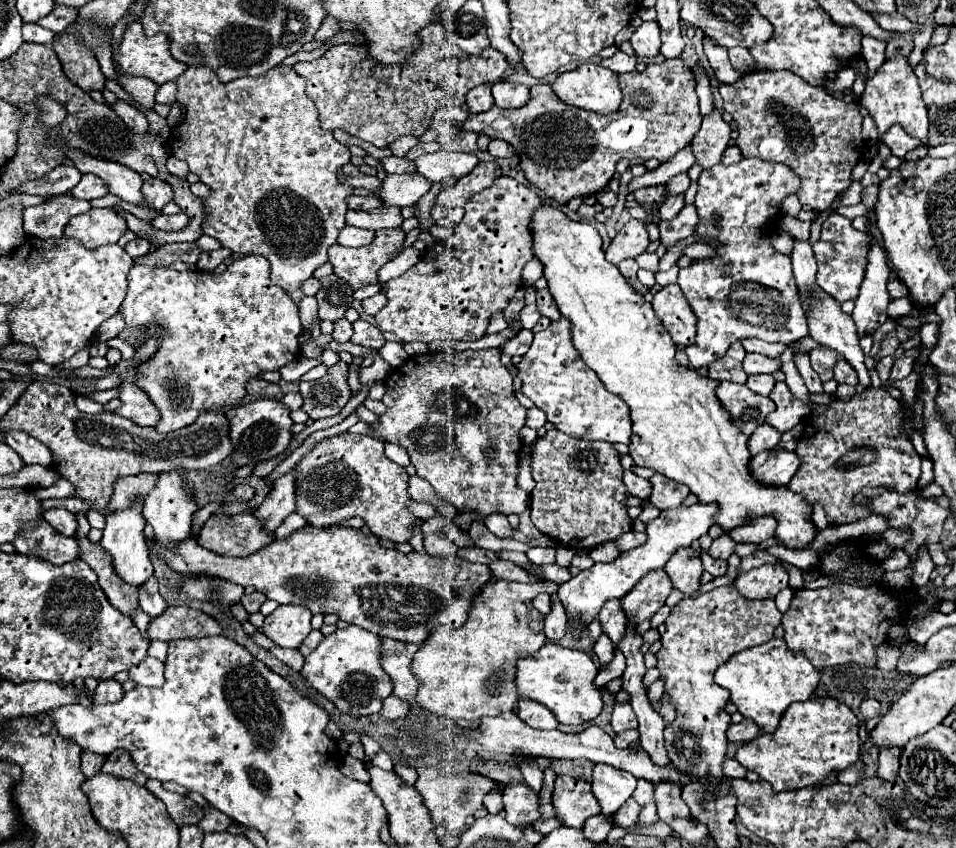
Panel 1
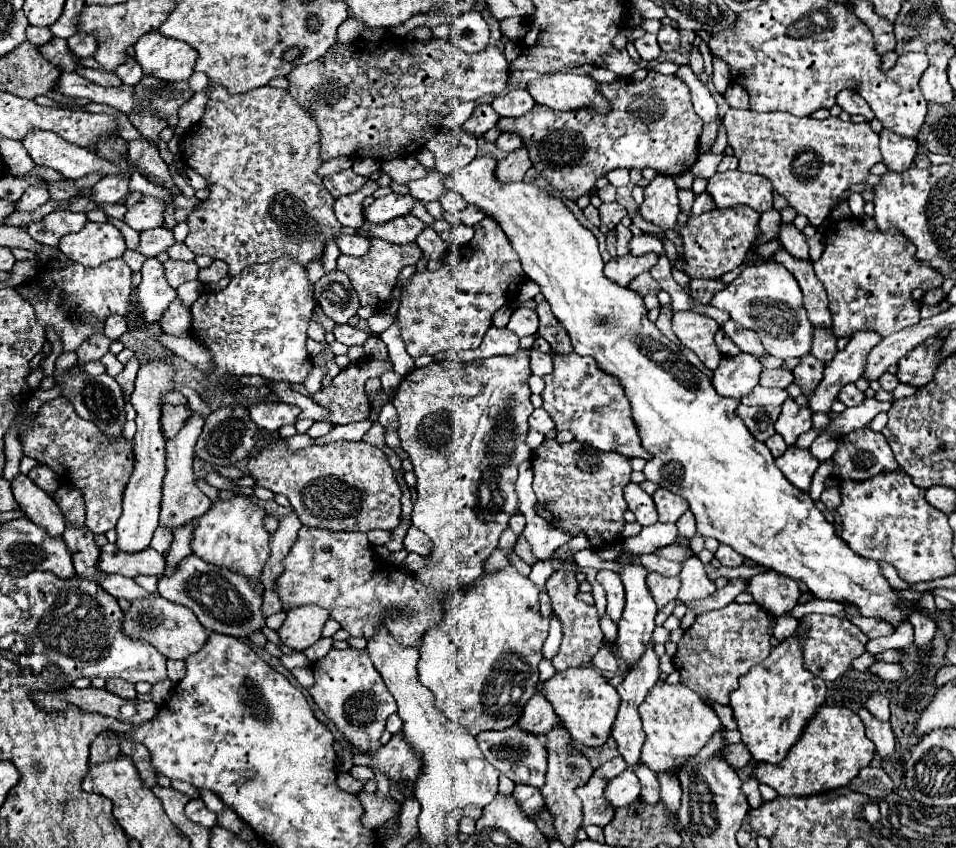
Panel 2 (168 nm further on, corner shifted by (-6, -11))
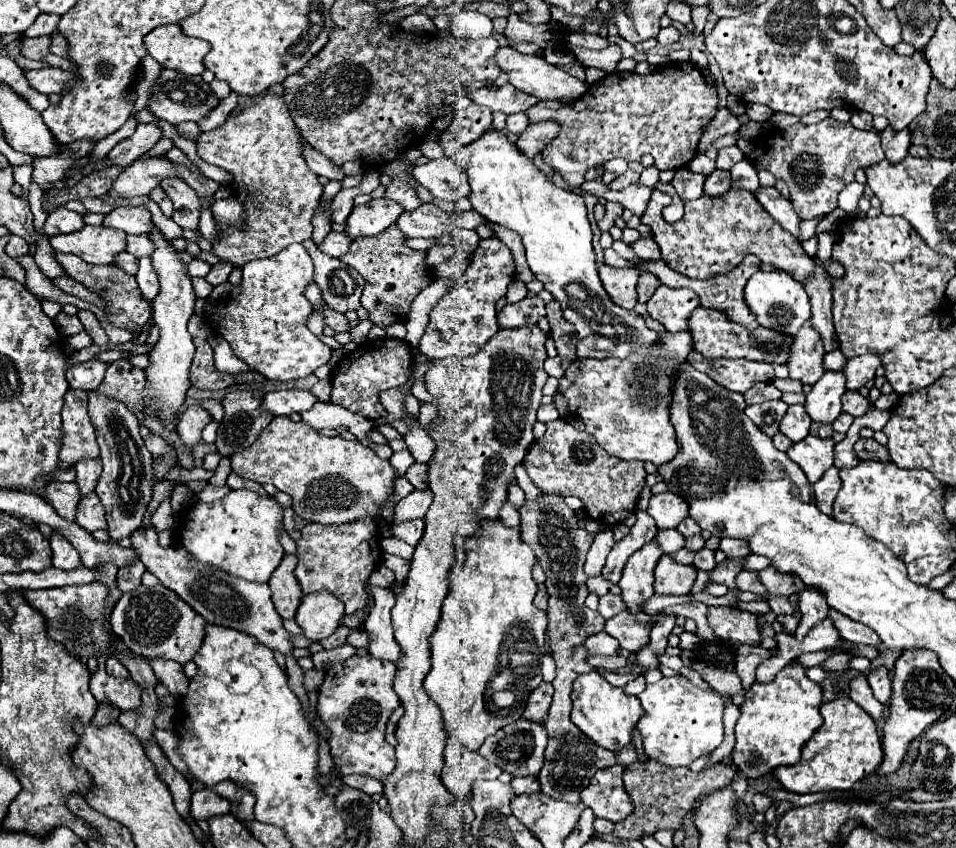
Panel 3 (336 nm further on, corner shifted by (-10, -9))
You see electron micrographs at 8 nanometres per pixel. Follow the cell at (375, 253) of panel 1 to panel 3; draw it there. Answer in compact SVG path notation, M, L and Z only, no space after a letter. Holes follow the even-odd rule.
M392 225L380 235L360 237L350 245L350 251L340 257L348 267L354 267L366 281L362 291L362 307L366 307L370 321L378 327L388 327L392 323L400 323L408 311L414 297L430 283L432 271L426 267L424 257L426 251L414 251L404 245L404 235L398 233L398 227Z

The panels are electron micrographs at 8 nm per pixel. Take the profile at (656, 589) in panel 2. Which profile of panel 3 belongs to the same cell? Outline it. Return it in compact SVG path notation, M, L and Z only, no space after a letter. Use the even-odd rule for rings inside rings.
M662 555L656 565L656 595L688 595L696 579L696 569L692 565L680 565L668 555Z

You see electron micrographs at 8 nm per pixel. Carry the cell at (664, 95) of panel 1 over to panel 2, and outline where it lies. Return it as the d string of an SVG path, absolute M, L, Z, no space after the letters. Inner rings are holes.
M648 71L644 81L618 79L598 85L598 91L610 103L610 113L590 113L588 107L554 111L534 105L532 111L522 117L502 117L498 127L502 131L518 131L530 151L532 165L556 191L572 201L580 195L590 195L596 179L616 167L650 167L662 175L674 177L696 163L702 119L694 113L690 89L680 77ZM644 119L648 119L648 125L644 125Z

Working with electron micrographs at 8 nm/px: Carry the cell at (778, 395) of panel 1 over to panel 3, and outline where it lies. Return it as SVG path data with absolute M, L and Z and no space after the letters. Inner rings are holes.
M790 405L786 415L782 417L782 423L780 423L780 431L794 443L802 441L806 435L808 435L808 429L810 429L810 417L804 409L804 405Z

